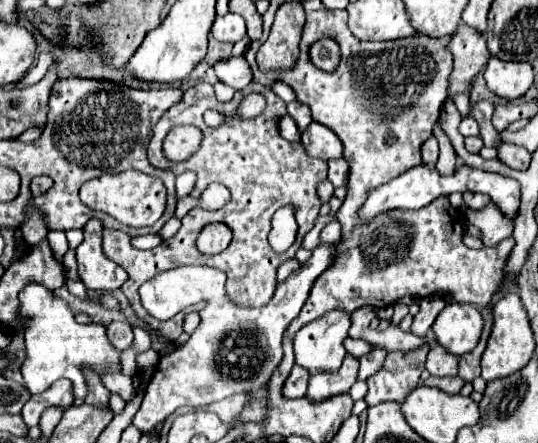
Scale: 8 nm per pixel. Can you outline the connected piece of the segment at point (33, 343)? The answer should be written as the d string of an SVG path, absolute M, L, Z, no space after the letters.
M30 282L20 290L20 314L24 318L24 344L26 360L22 364L24 384L30 394L42 394L56 380L66 378L72 382L74 398L86 398L86 374L84 368L90 368L94 374L104 376L106 372L120 370L120 350L108 342L106 326L102 324L78 324L70 312L66 300L58 298L54 290Z

